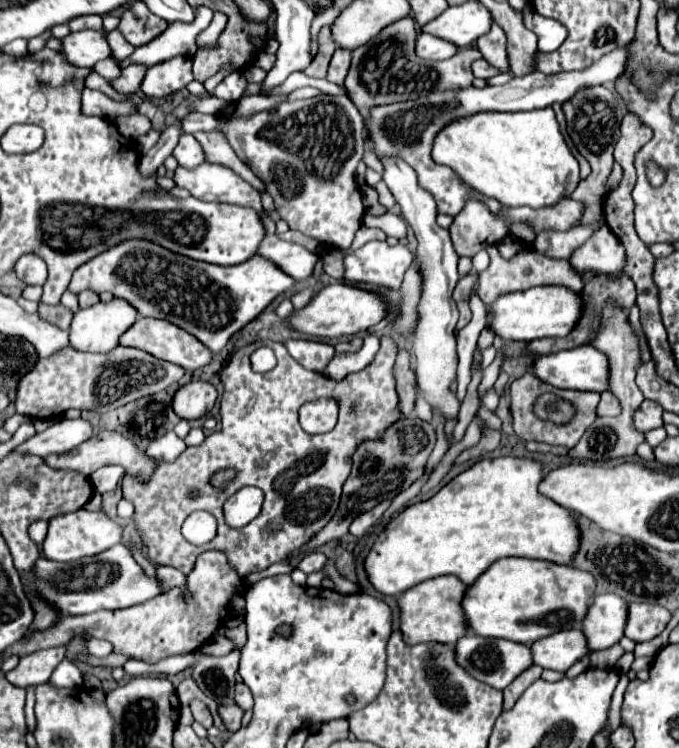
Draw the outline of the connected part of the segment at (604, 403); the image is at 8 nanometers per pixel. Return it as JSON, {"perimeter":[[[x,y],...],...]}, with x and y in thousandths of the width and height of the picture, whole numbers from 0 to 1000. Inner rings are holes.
{"perimeter":[[[895,524],[887,527],[887,535],[881,540],[881,553],[884,556],[910,556],[913,553],[913,537],[898,527],[898,535],[895,535]]]}

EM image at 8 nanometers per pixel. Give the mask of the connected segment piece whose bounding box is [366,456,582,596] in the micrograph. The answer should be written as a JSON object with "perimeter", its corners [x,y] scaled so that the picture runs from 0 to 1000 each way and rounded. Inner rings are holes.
{"perimeter":[[[745,610],[701,618],[695,626],[666,639],[642,663],[627,671],[601,676],[571,698],[566,711],[554,719],[545,741],[539,743],[539,765],[545,778],[557,791],[568,797],[586,797],[624,775],[654,767],[669,767],[680,778],[698,781],[730,749],[745,743],[842,754],[854,735],[857,709],[851,703],[848,687],[819,676],[819,671],[792,658],[801,636],[801,620],[784,612]]]}

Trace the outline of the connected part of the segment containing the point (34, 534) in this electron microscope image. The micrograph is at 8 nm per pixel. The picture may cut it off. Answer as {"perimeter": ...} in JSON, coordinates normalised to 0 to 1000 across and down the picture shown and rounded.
{"perimeter":[[[50,698],[44,703],[44,719],[50,719],[50,725],[56,730],[62,730],[62,725],[68,719],[68,709],[71,709],[71,698]]]}

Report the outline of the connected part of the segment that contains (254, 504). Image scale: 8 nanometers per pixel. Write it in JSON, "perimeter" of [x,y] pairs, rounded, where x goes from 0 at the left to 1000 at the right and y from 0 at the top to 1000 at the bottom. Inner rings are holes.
{"perimeter":[[[365,650],[365,652],[351,655],[330,674],[331,698],[339,703],[348,703],[348,706],[365,701],[371,693],[380,690],[386,668],[389,668],[389,660],[386,660],[383,652]]]}

